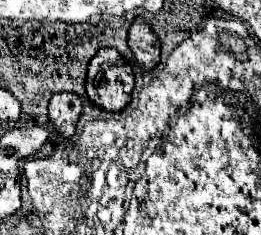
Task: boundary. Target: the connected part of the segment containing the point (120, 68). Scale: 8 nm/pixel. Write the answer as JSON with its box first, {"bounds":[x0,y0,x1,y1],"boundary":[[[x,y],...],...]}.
{"bounds":[86,49,134,111],"boundary":[[[100,49],[88,67],[86,95],[104,111],[122,111],[134,89],[132,65],[116,49]]]}

